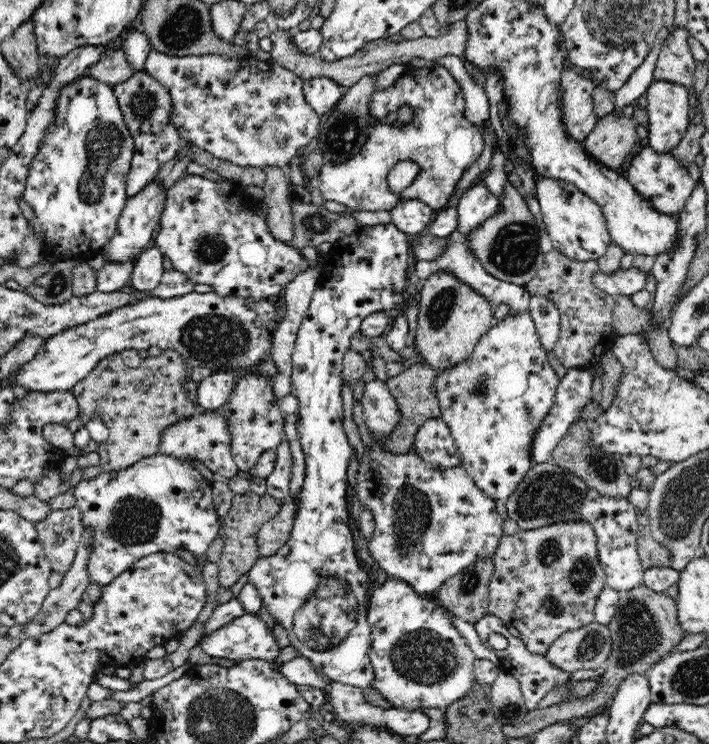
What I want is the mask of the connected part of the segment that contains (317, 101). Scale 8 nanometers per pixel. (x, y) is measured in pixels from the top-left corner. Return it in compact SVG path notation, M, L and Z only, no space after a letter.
M316 77L302 81L302 92L310 108L324 117L330 109L335 107L344 88L330 80L329 77Z

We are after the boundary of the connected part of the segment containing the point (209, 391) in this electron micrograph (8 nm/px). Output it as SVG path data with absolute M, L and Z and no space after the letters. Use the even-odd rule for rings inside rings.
M232 372L214 373L197 383L196 397L198 405L204 411L222 409L231 398L237 382Z

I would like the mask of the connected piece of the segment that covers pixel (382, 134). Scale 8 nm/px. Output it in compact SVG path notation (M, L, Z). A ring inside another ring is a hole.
M427 61L425 66L421 67L421 68L414 68L414 67L411 67L411 66L407 65L406 70L400 75L400 78L397 78L393 83L390 83L390 86L387 86L385 89L377 90L376 92L374 92L374 94L372 94L372 100L370 100L370 104L368 104L368 105L370 105L370 111L372 111L372 115L374 115L374 117L376 117L376 122L374 122L374 126L372 126L372 128L370 128L370 134L368 134L368 140L366 140L366 144L364 144L364 146L362 146L362 148L359 150L359 153L355 154L351 159L348 159L348 160L344 161L343 163L338 163L338 164L333 164L330 161L325 163L325 166L322 168L322 170L320 170L320 174L317 177L317 179L318 179L318 188L320 189L320 192L322 193L323 198L326 199L326 200L332 201L332 202L336 202L338 204L343 204L347 208L362 211L362 212L378 212L380 210L383 210L384 212L391 212L391 210L400 201L406 200L406 199L408 199L408 200L418 200L420 202L423 202L426 206L429 206L434 211L440 209L449 200L450 194L452 192L452 189L454 188L454 184L456 184L456 181L458 179L460 179L462 174L464 174L464 172L466 172L466 170L468 170L468 168L473 166L473 164L476 162L476 160L478 160L478 158L480 158L480 153L482 152L482 147L484 146L484 139L482 139L482 134L483 134L482 130L480 130L480 128L478 128L478 125L472 123L472 121L470 121L470 119L468 119L468 117L466 117L465 100L464 100L460 85L451 77L451 74L445 68L442 68L441 66L438 66L437 62ZM404 106L407 106L408 108L410 108L410 110L412 110L411 119L407 123L404 123L403 125L398 125L398 123L390 123L390 124L384 123L384 124L381 124L381 122L377 122L377 120L379 118L384 119L384 118L386 118L386 116L390 116L390 112L396 112L396 110L400 110L400 108L404 108ZM404 160L410 160L410 162L414 162L414 164L416 164L416 166L418 166L418 175L417 175L416 178L414 178L414 180L410 183L410 185L403 190L403 192L401 194L401 196L403 196L402 197L403 199L399 200L398 195L394 195L394 193L392 193L390 191L390 189L388 189L388 183L386 183L386 179L387 179L388 173L390 172L390 170L392 169L394 164L398 164L398 162L404 162Z

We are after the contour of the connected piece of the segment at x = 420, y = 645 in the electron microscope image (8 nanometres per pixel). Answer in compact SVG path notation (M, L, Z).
M390 576L370 594L367 619L372 629L369 655L374 669L372 687L379 690L393 706L401 709L441 708L460 700L470 692L475 682L475 655L467 641L452 623L452 615L434 597L418 593L410 583Z

